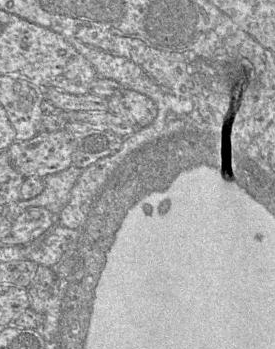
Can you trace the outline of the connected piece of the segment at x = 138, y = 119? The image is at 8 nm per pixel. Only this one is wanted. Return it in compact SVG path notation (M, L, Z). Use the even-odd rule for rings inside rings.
M125 89L121 94L110 97L108 110L115 115L128 119L138 128L149 125L157 115L157 107L148 96L130 89Z

